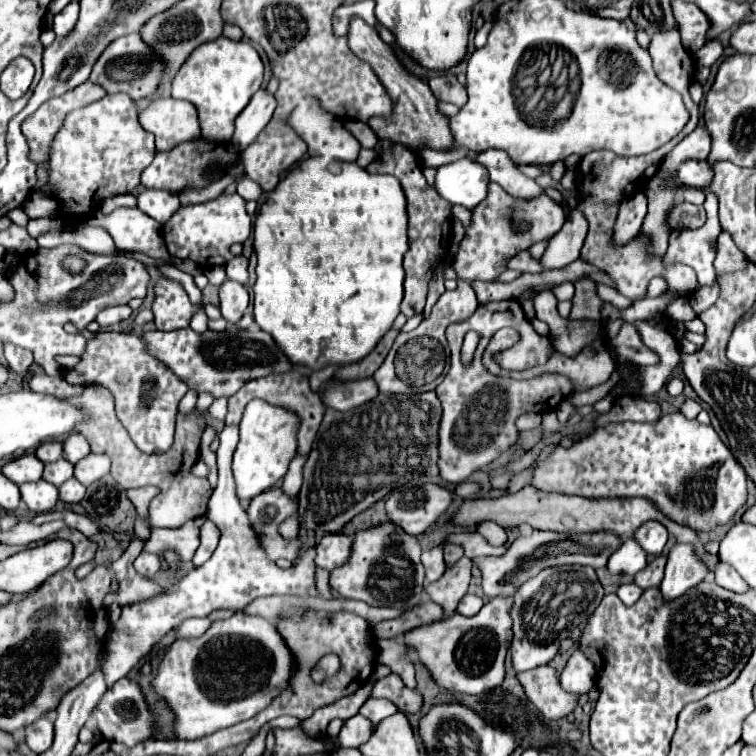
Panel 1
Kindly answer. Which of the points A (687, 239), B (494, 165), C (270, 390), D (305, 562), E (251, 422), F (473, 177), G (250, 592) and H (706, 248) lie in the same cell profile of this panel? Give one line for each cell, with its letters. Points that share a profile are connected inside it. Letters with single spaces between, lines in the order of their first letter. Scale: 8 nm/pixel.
A H
B
C
D G
E
F

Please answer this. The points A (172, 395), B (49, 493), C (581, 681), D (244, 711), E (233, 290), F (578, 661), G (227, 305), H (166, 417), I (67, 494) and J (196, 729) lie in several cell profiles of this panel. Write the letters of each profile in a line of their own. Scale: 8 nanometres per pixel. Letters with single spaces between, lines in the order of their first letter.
A H
B
C F
D J
E G
I

